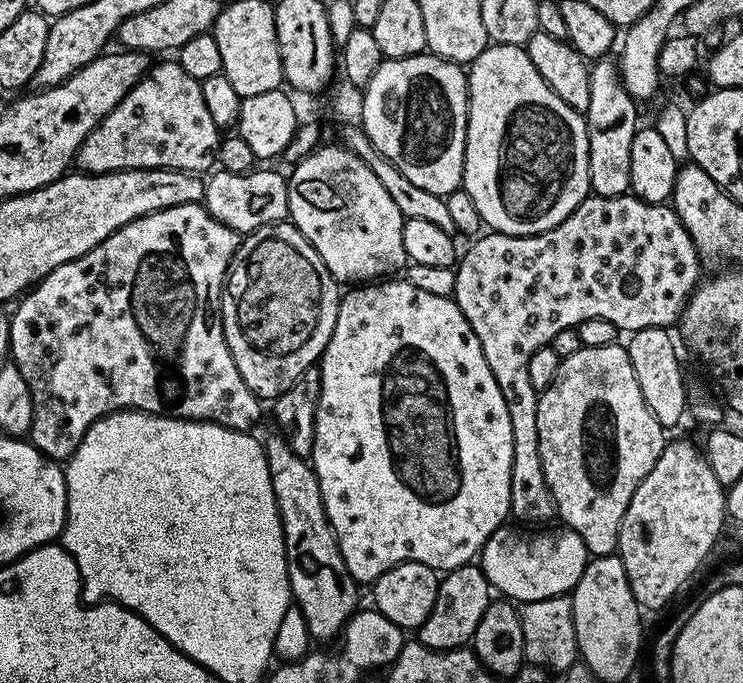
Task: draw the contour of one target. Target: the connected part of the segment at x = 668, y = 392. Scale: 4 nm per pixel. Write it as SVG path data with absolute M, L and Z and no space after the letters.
M667 327L638 329L627 337L628 357L634 366L634 374L638 378L638 386L642 386L642 398L654 414L661 428L671 430L689 407L688 392L684 389L684 372L680 369L680 360L676 357L677 341Z

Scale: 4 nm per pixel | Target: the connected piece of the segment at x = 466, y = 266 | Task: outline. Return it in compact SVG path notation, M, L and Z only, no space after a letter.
M589 194L561 224L550 230L539 232L536 236L508 236L504 232L489 231L479 238L473 239L469 243L472 245L465 252L463 249L462 255L455 265L456 290L454 299L457 306L462 310L466 322L470 322L474 334L478 334L478 342L482 342L482 354L486 354L486 362L494 374L494 382L498 382L498 390L502 390L502 398L506 398L506 410L510 410L510 426L514 434L514 458L512 459L512 473L510 474L510 512L513 517L517 516L521 520L517 520L521 525L544 526L549 523L547 520L553 519L554 516L552 495L546 486L546 478L542 474L542 458L538 454L538 390L530 382L530 370L528 369L530 358L534 358L536 349L549 347L554 334L558 334L558 330L576 328L587 320L605 320L612 323L612 268L616 268L616 264L624 264L624 276L636 276L636 264L640 264L640 272L644 272L644 276L648 276L648 264L644 264L644 260L648 260L648 256L652 256L652 244L644 244L644 240L648 240L648 232L656 232L656 228L660 228L660 232L664 232L664 224L672 224L672 228L676 228L676 221L678 221L676 209L667 203L647 204L644 200L639 200L631 194L623 196Z

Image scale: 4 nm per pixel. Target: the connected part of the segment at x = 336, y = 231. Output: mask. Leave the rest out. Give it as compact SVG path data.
M343 143L326 144L313 149L287 177L291 223L318 250L326 270L341 285L359 286L399 273L408 260L402 242L405 217L366 162Z

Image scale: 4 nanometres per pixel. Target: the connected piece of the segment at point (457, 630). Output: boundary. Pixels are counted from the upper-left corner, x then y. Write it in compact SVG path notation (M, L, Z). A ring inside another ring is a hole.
M475 563L463 564L460 568L443 573L434 610L430 610L426 622L418 629L419 643L439 652L465 647L471 641L474 630L478 630L478 622L482 622L482 614L490 603L488 592L490 593L488 579Z

